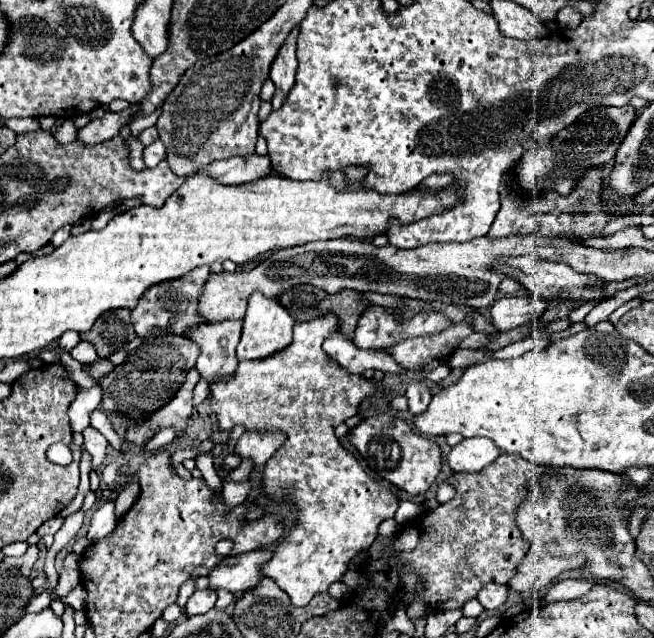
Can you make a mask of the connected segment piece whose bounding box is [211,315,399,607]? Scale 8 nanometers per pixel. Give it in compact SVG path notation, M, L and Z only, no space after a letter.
M325 315L309 323L297 323L293 343L287 349L281 349L281 353L273 353L263 361L243 361L231 381L211 385L211 407L221 429L233 429L241 423L245 429L281 429L287 433L285 445L265 465L263 489L275 495L291 493L291 499L297 505L297 523L287 533L287 539L275 545L273 559L263 567L263 571L267 577L277 581L277 585L291 597L291 603L299 607L305 607L315 595L325 593L331 583L341 581L351 559L369 549L377 539L379 523L391 519L399 507L397 495L369 477L357 459L339 445L333 433L339 423L359 411L357 407L365 397L375 395L373 383L359 375L347 373L335 361L329 361L321 349L323 339L337 331L339 321L335 315Z

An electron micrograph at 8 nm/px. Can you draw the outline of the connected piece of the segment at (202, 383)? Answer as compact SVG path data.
M200 377L199 383L195 386L193 391L193 404L199 405L209 394L208 385L203 377Z

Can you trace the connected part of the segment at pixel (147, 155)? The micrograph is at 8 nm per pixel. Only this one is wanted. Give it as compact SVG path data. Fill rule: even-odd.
M161 141L151 143L151 145L145 147L145 151L143 151L143 159L145 159L145 165L147 165L147 167L159 165L165 157L167 157L167 155L165 155L165 145L163 145Z

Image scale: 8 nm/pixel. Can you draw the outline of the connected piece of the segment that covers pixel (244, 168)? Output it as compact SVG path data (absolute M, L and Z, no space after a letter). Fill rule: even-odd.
M253 153L253 157L231 157L227 161L213 161L207 167L199 169L201 173L215 177L225 185L241 185L251 183L271 175L271 161L269 157L261 157Z

